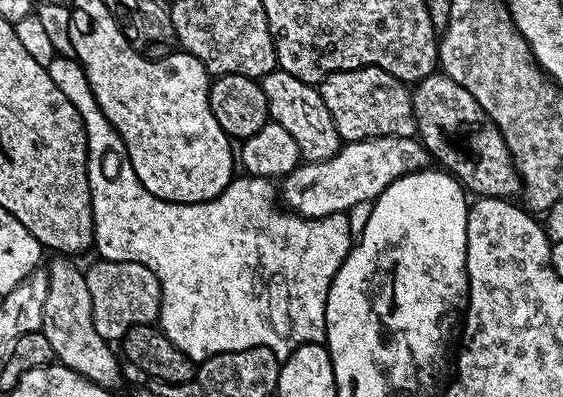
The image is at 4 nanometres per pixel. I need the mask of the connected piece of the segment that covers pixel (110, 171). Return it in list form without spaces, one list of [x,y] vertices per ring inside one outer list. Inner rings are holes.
[[[55,56],[51,60],[48,69],[52,76],[52,84],[56,84],[60,88],[60,92],[64,92],[64,96],[68,96],[68,100],[72,100],[76,112],[80,112],[82,123],[86,129],[86,167],[88,168],[90,203],[92,204],[92,216],[94,217],[93,249],[98,250],[97,257],[99,259],[108,262],[139,262],[153,272],[156,280],[160,283],[160,292],[162,293],[162,303],[158,309],[156,319],[157,325],[160,327],[162,334],[168,336],[168,340],[172,340],[172,344],[176,344],[176,348],[180,348],[180,352],[184,352],[196,364],[201,364],[207,358],[217,354],[240,352],[248,348],[267,346],[279,360],[285,360],[296,348],[300,348],[309,342],[322,342],[325,339],[326,301],[328,300],[330,285],[340,268],[340,264],[348,256],[352,245],[349,213],[329,214],[323,218],[303,218],[302,215],[293,212],[277,214],[274,211],[274,198],[276,202],[275,183],[268,178],[255,178],[253,176],[235,176],[231,178],[228,188],[224,188],[224,192],[219,198],[213,198],[207,202],[165,202],[160,200],[156,196],[152,196],[152,192],[148,192],[148,188],[144,188],[144,184],[140,184],[140,180],[130,163],[128,152],[124,148],[124,140],[110,127],[110,121],[107,120],[102,109],[96,104],[96,96],[88,84],[84,68],[78,63],[77,58],[73,56],[67,56],[67,58]]]

